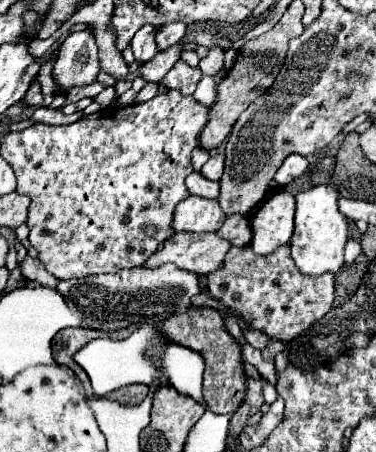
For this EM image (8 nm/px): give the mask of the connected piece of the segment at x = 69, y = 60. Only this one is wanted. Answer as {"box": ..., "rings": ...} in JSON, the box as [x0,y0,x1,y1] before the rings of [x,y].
{"box":[52,30,100,92],"rings":[[[90,30],[72,32],[60,46],[52,78],[62,92],[74,86],[94,84],[100,72],[98,46]]]}

